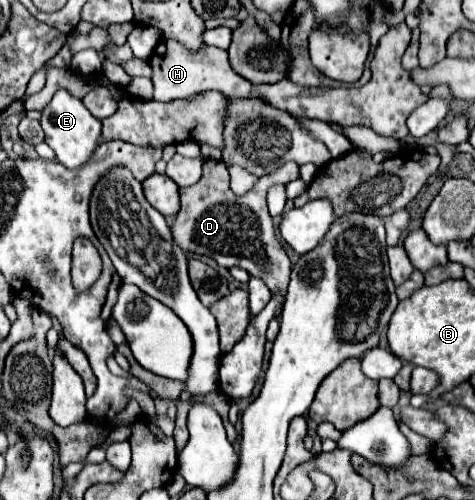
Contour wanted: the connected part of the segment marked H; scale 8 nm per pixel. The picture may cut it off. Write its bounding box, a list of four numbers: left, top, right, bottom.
[149,39,253,101]

